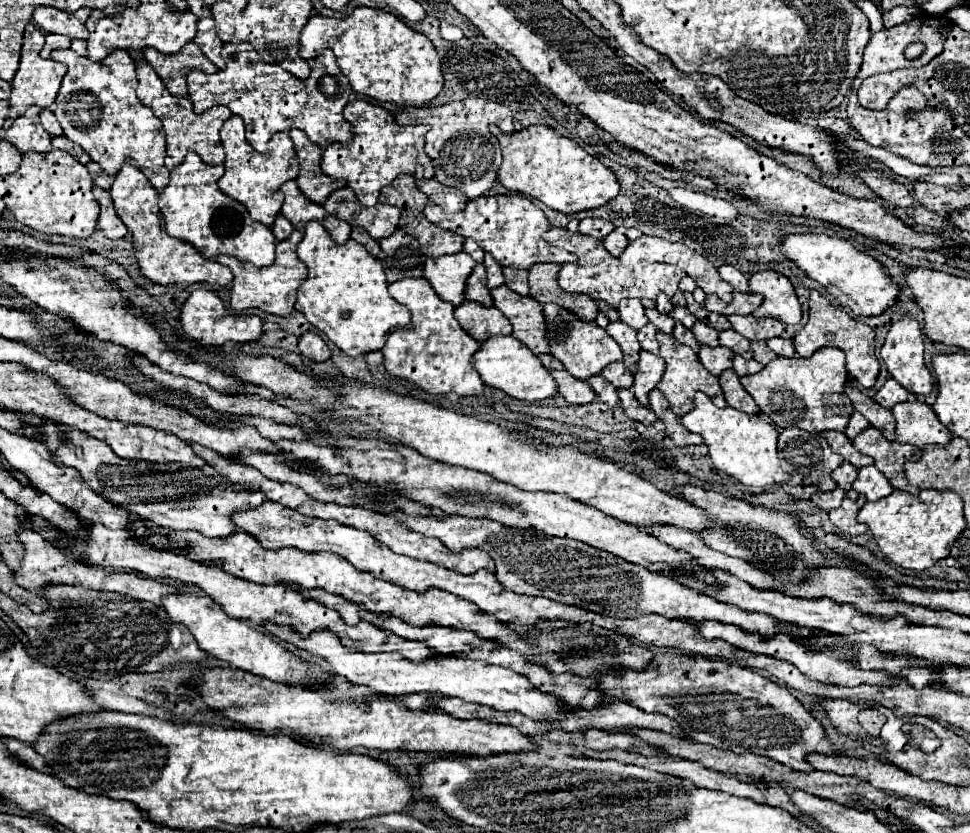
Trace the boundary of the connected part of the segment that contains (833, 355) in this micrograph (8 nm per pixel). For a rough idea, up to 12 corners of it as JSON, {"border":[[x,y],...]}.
{"border":[[844,353],[776,357],[740,377],[774,425],[844,431]]}

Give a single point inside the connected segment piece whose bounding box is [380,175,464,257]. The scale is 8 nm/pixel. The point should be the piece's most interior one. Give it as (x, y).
(403, 193)

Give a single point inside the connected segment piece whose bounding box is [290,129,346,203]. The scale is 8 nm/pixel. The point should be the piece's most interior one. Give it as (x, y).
(315, 185)

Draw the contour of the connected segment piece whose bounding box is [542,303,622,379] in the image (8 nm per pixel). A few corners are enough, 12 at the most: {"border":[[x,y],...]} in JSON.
{"border":[[544,303],[546,339],[572,377],[622,359],[594,321]]}

